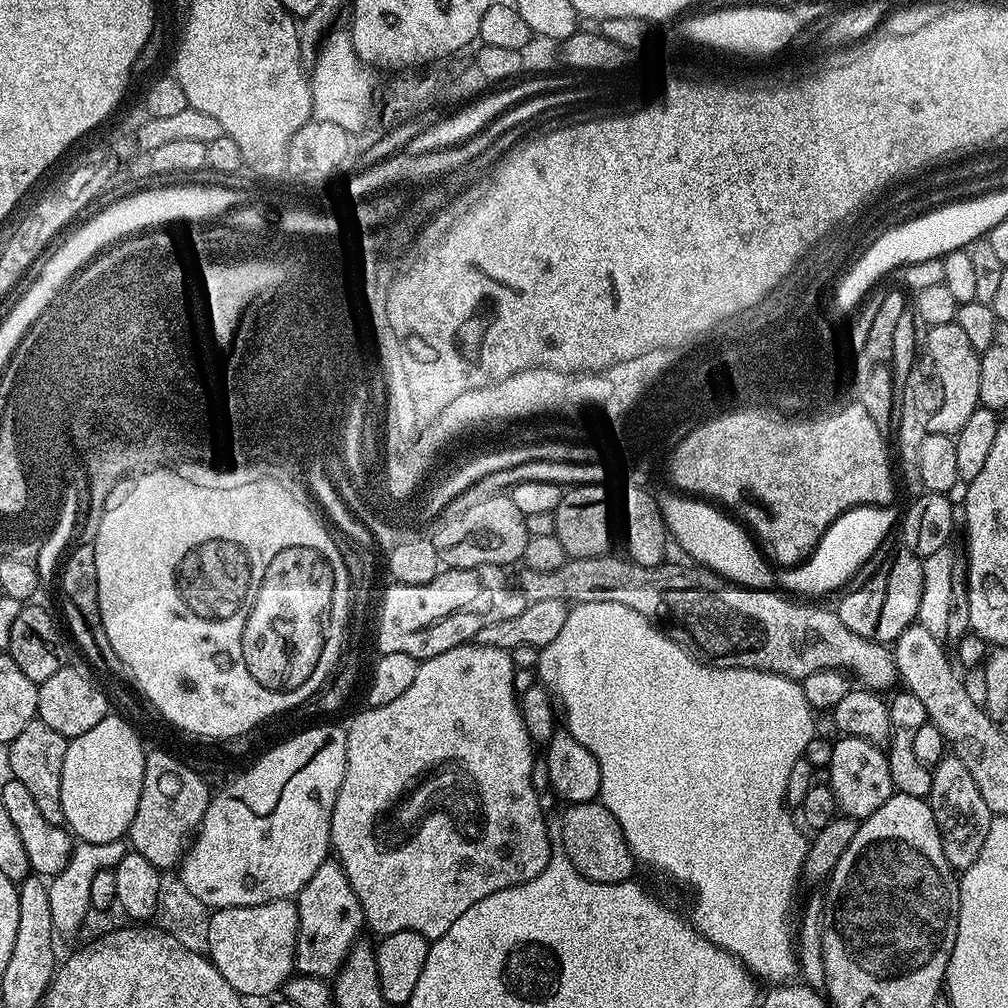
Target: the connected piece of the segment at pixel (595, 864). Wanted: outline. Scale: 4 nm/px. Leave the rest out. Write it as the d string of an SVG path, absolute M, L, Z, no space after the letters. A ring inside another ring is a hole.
M600 801L571 804L563 809L561 849L571 864L583 877L603 884L620 884L631 879L634 868L638 866L635 856L630 850L618 820L610 810L606 810Z

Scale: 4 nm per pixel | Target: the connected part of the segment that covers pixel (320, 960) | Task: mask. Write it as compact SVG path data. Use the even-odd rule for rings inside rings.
M329 858L314 870L314 878L302 886L302 890L294 898L298 910L298 934L296 935L296 966L295 971L302 976L318 976L321 978L335 977L344 965L344 959L350 950L361 939L360 928L365 927L362 906L358 902L358 894L354 894L354 886L350 886L350 878L346 878L346 870L339 860Z

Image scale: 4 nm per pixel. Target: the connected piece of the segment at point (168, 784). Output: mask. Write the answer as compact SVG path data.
M149 751L144 758L142 794L134 822L128 827L131 851L142 854L154 867L175 869L184 859L208 809L210 789L206 781L171 752Z

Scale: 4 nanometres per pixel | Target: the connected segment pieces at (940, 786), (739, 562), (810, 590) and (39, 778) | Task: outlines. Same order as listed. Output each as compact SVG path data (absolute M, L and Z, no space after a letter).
M945 755L931 769L932 785L928 795L928 805L932 807L934 822L938 822L938 834L942 838L942 850L946 854L946 862L954 870L963 870L974 866L982 854L982 846L986 846L986 834L990 834L990 822L993 814L978 794L978 786L974 786L974 778L970 778L970 770L962 766L957 756Z
M684 494L675 495L663 497L664 520L668 523L671 539L675 543L677 540L693 556L691 559L697 565L707 568L710 572L716 572L725 580L731 580L733 584L741 584L744 588L772 590L777 587L777 569L764 565L765 553L758 547L755 539L748 540L750 532L743 523L737 522L727 511L703 499L689 498Z
M866 504L859 508L846 510L846 514L838 517L822 534L818 546L808 555L806 560L789 567L780 576L779 587L785 593L795 594L800 598L816 598L827 592L839 593L839 590L853 575L859 573L865 563L878 551L885 547L888 535L893 535L898 524L898 512L892 506Z
M39 718L32 720L18 738L7 745L8 768L11 779L22 782L26 786L30 798L38 805L38 814L51 824L64 824L62 814L62 762L66 762L66 746L69 737L58 734L58 730L50 730Z

